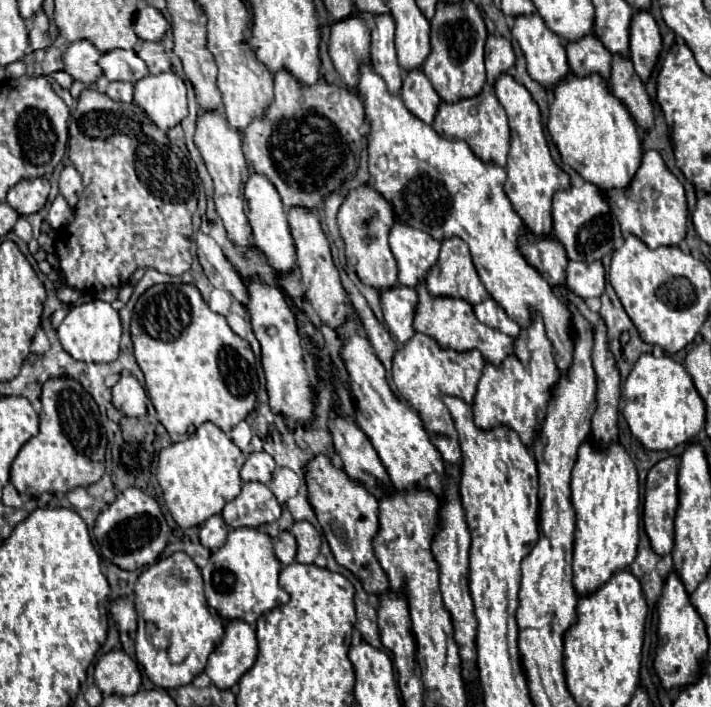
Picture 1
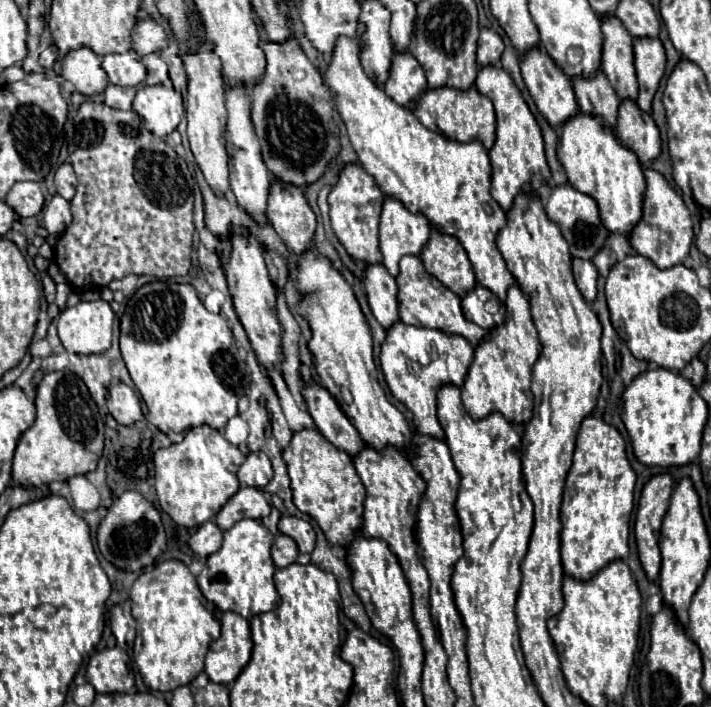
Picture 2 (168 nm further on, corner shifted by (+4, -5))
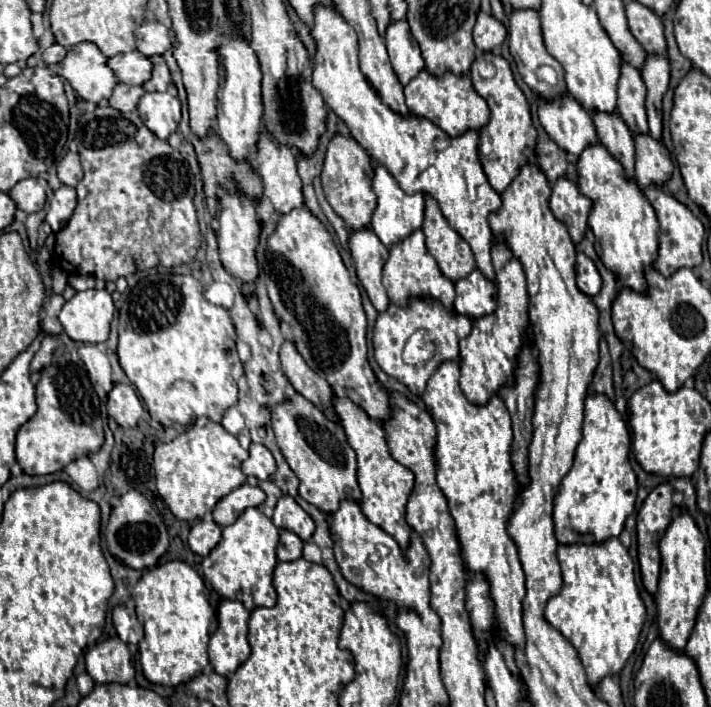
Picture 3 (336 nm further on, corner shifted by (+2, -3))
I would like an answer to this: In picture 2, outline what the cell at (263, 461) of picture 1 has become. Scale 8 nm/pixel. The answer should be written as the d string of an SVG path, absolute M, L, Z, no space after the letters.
M251 452L247 456L247 460L241 464L237 478L245 486L265 488L269 484L269 480L273 478L273 468L271 468L269 458L263 452Z

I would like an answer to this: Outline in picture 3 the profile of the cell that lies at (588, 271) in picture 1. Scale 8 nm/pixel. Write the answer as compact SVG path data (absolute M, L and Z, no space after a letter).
M583 252L577 254L577 286L587 296L595 296L601 290L601 276L591 258Z

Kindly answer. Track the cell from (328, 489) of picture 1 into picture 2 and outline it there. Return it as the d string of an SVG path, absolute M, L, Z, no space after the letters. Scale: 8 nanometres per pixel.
M305 428L293 434L293 440L283 452L283 458L291 478L293 504L319 524L329 546L347 548L355 540L355 532L359 532L363 526L365 502L365 486L355 472L351 456L333 448L317 430Z

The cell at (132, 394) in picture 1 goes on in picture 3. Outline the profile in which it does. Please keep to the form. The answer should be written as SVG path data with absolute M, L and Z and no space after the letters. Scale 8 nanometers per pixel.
M115 384L109 392L107 414L123 428L137 426L139 418L143 416L143 406L135 388L129 384Z

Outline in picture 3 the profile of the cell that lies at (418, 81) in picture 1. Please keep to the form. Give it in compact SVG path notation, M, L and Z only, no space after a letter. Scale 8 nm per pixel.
M407 20L389 22L385 32L385 44L401 84L407 84L415 74L419 74L419 70L423 70L425 62L421 58L419 44L409 32Z

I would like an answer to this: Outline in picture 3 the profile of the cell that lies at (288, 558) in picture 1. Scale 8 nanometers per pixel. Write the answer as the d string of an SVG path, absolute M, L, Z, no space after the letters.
M281 530L281 540L277 546L277 560L279 562L291 562L301 558L301 548L303 548L303 540L291 532L291 530Z

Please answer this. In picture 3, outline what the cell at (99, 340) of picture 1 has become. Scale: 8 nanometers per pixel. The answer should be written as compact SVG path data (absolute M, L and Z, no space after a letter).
M107 290L77 292L59 312L67 336L75 342L105 342L109 338L109 324L115 306Z

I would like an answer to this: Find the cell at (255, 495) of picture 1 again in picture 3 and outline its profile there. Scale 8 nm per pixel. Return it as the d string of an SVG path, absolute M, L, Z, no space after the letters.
M243 484L239 488L235 488L231 494L227 494L225 498L221 498L215 508L213 508L213 520L225 528L231 522L235 522L235 518L239 518L239 514L249 508L249 506L261 506L265 502L265 492L259 486L251 486L251 484Z

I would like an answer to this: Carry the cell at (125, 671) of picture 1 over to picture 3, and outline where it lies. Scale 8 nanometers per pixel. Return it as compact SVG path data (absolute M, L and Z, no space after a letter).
M117 636L89 648L85 652L85 662L89 676L97 684L109 684L109 682L127 684L135 676L129 648Z

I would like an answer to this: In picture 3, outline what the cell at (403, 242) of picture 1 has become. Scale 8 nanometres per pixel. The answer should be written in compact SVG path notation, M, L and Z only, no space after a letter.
M375 164L375 168L373 168L371 188L377 194L377 208L375 208L373 216L371 216L371 228L385 246L395 244L395 242L403 240L405 236L409 236L413 230L421 228L421 224L423 224L423 208L425 208L421 192L415 192L413 196L405 194L399 188L397 180L391 176L391 172L381 164Z

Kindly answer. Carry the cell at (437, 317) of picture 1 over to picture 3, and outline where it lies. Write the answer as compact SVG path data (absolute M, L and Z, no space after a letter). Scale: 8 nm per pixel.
M421 228L389 248L389 258L383 266L383 286L387 290L389 300L399 306L405 304L409 296L431 296L447 308L451 308L455 300L455 286L449 278L443 276L441 268L437 266L437 260L425 248L425 236Z

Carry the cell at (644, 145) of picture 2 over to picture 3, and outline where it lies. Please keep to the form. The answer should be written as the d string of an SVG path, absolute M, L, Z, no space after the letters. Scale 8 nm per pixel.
M639 134L635 136L635 182L641 190L645 190L647 186L655 184L655 186L663 186L673 174L673 160L671 154L667 152L667 148L653 140L649 134Z

